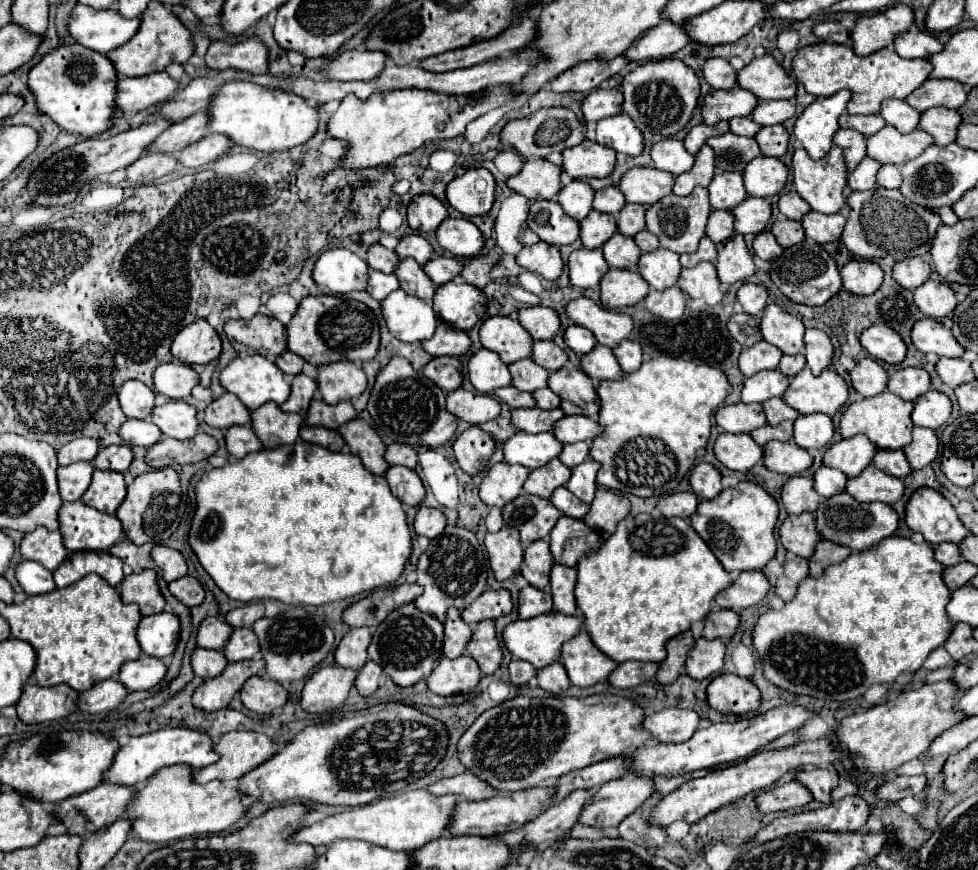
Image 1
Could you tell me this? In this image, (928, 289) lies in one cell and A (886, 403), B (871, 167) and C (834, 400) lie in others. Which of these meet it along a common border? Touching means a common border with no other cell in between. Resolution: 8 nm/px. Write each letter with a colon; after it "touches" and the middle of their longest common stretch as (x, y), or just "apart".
A: apart
B: apart
C: apart

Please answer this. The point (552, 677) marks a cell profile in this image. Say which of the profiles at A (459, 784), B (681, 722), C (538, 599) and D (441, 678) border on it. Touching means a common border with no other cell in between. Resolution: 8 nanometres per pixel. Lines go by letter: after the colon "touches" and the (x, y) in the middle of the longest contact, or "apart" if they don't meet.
A: apart
B: apart
C: apart
D: apart

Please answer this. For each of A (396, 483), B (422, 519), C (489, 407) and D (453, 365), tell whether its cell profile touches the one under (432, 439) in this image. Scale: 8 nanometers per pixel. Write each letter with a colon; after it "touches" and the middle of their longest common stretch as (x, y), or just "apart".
A: apart
B: apart
C: touches (447, 408)
D: touches (433, 382)

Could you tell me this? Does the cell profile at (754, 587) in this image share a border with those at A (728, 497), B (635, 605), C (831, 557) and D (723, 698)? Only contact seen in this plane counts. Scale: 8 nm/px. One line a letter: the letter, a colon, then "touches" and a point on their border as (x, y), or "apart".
A: touches (747, 570)
B: touches (722, 589)
C: apart
D: apart

